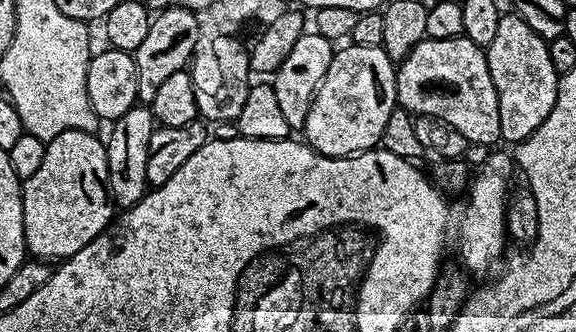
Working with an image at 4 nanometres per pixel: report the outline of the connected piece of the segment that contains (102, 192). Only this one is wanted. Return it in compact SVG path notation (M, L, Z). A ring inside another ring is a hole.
M78 129L55 135L45 146L43 163L21 186L23 207L23 235L25 248L30 258L60 263L66 257L74 257L87 243L109 228L115 217L115 206L109 196L109 164L106 142L100 141L97 133L84 133Z

